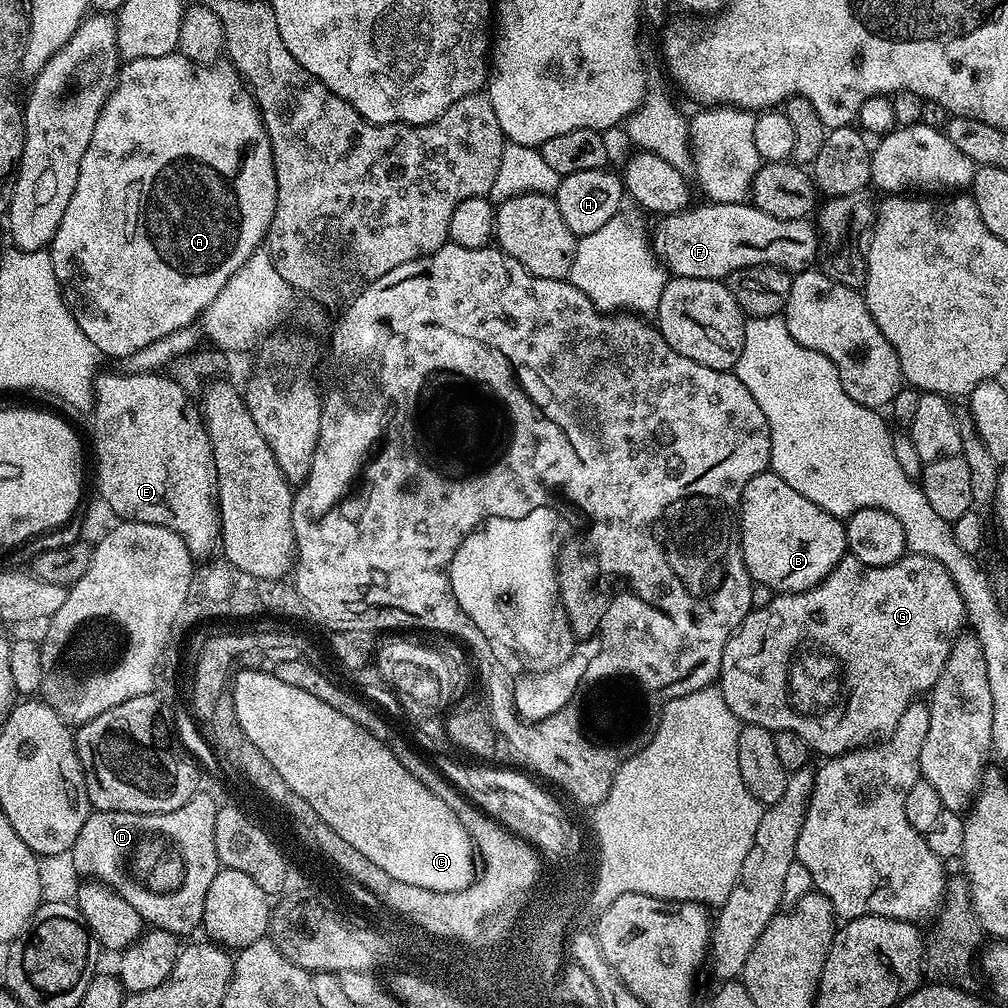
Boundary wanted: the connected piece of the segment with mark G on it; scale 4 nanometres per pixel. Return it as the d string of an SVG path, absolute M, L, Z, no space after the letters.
M848 554L834 566L834 570L830 570L830 574L821 584L815 584L805 592L776 594L771 599L769 604L764 604L761 608L760 605L753 607L735 634L726 642L718 687L722 698L726 698L726 706L730 706L733 714L744 724L757 724L763 728L792 732L802 738L813 753L821 752L821 757L824 758L840 756L851 749L865 747L873 738L891 733L902 714L914 702L914 698L919 697L916 695L919 692L931 693L938 674L942 674L942 666L950 654L952 643L963 629L960 627L965 627L966 624L964 599L962 594L958 594L958 586L954 586L954 578L950 578L946 566L942 566L942 562L934 562L934 558L915 554L906 554L890 566L866 566L858 562L858 558Z

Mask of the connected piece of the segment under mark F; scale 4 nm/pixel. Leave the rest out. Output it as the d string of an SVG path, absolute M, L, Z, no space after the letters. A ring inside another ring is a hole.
M751 202L703 203L700 205L697 203L683 212L673 212L663 217L659 251L662 253L667 271L672 276L723 281L739 268L767 264L795 274L805 271L811 265L808 263L815 256L817 259L821 251L818 228L811 219L774 218L766 214L766 210L758 210Z

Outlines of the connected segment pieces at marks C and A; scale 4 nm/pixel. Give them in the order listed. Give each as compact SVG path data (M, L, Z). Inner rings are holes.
M248 668L239 673L236 685L233 688L231 685L230 695L244 736L262 750L278 780L294 795L309 802L318 821L334 830L343 841L350 842L402 886L409 884L426 890L461 892L474 884L472 875L478 872L478 860L470 834L455 817L454 810L418 782L398 762L391 747L379 740L381 737L375 731L368 731L346 718L309 690L282 682L271 671Z
M179 54L130 60L117 71L116 83L108 93L98 120L94 122L94 132L90 134L86 154L82 154L78 186L74 186L74 194L70 194L66 214L62 214L62 222L50 245L54 274L60 284L60 291L64 293L68 309L74 314L78 326L82 326L82 334L86 334L86 338L94 342L101 357L119 358L133 354L176 330L197 323L206 306L210 306L210 302L218 298L218 290L222 290L222 286L230 282L242 262L246 262L246 258L250 258L250 254L254 254L265 243L275 209L276 175L270 138L264 118L256 107L256 100L236 68L228 62L216 62L211 66L195 64L190 58Z

